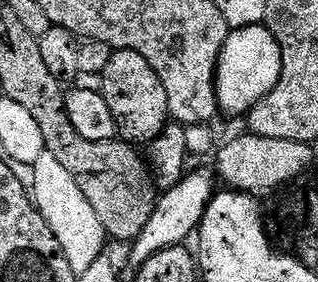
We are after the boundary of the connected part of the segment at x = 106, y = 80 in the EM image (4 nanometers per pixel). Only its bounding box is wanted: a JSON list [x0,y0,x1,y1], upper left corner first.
[100,50,171,145]

